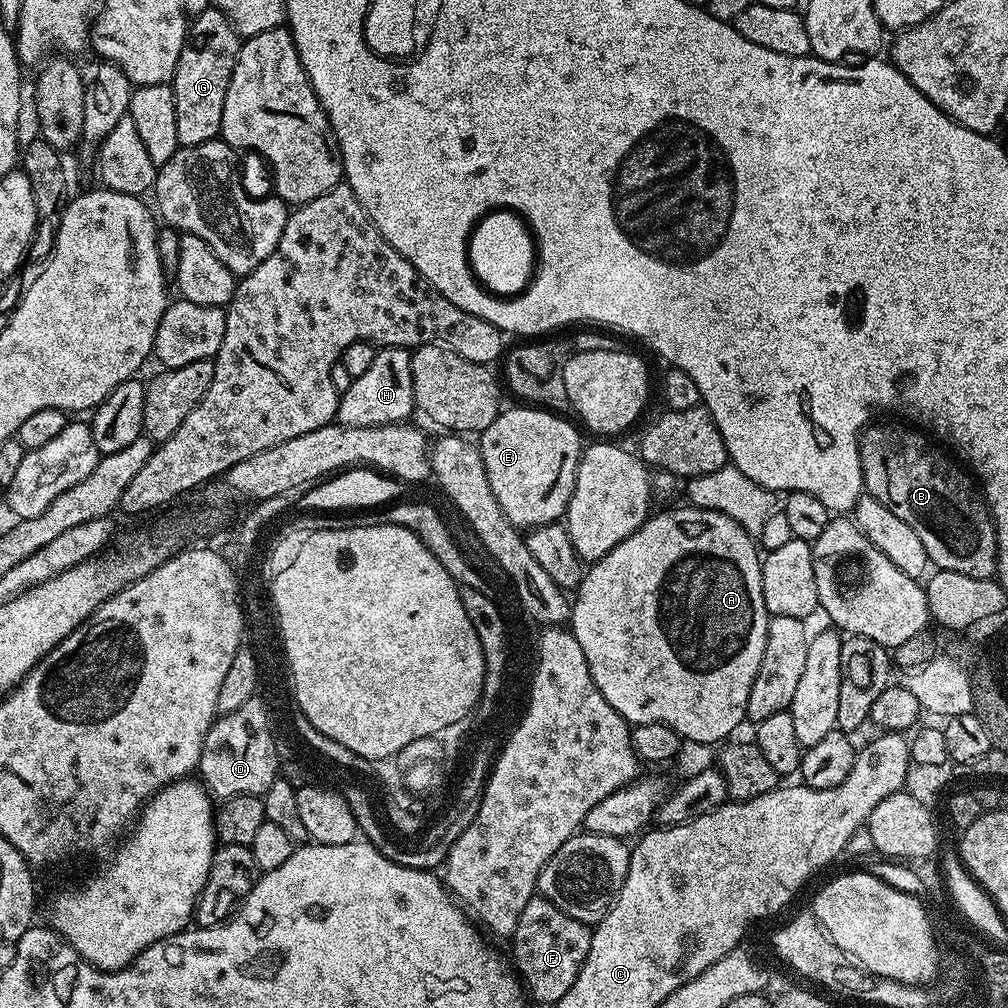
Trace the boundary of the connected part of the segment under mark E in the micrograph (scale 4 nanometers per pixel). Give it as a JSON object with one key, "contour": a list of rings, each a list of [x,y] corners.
{"contour":[[[539,406],[520,407],[524,408],[505,407],[500,415],[494,418],[494,422],[490,422],[490,426],[486,426],[486,430],[479,433],[478,447],[482,462],[486,466],[490,490],[494,490],[498,506],[502,506],[502,514],[506,514],[506,518],[515,528],[531,530],[544,524],[557,523],[567,513],[568,503],[574,494],[582,443],[580,444],[580,436],[576,433],[577,425],[563,420],[555,411]]]}

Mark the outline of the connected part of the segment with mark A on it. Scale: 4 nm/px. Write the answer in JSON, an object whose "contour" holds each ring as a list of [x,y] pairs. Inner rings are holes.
{"contour":[[[668,506],[665,507],[668,508],[665,512],[657,511],[649,515],[638,531],[630,534],[630,538],[626,538],[618,546],[614,546],[610,554],[595,561],[585,571],[584,579],[580,581],[580,587],[575,589],[574,599],[571,601],[570,631],[574,638],[578,638],[578,646],[582,646],[586,654],[590,674],[602,698],[606,698],[606,702],[610,702],[610,706],[614,706],[614,710],[618,710],[620,717],[628,721],[629,725],[658,722],[670,726],[670,730],[679,734],[681,741],[716,744],[719,740],[727,741],[727,736],[740,723],[745,723],[750,686],[754,686],[754,678],[758,674],[758,666],[762,666],[762,654],[766,650],[770,617],[766,610],[766,602],[762,598],[762,556],[758,551],[757,541],[748,535],[746,529],[738,526],[738,522],[726,518],[726,514],[691,506],[672,507],[676,506]]]}

